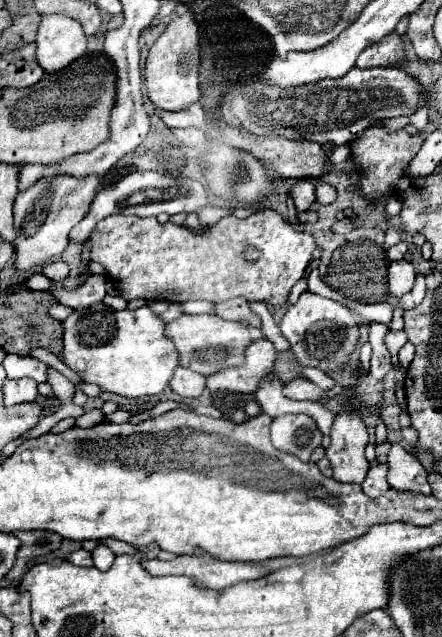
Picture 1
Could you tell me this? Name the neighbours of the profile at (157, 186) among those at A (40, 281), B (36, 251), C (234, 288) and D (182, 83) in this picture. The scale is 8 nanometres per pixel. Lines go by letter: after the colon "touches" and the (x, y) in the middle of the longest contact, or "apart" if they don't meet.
A: apart
B: touches (85, 215)
C: touches (121, 214)
D: apart

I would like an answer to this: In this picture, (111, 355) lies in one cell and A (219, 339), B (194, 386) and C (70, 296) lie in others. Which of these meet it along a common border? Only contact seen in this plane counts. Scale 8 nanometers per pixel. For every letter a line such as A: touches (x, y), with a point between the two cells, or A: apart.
A: touches (172, 343)
B: touches (171, 377)
C: touches (87, 306)

